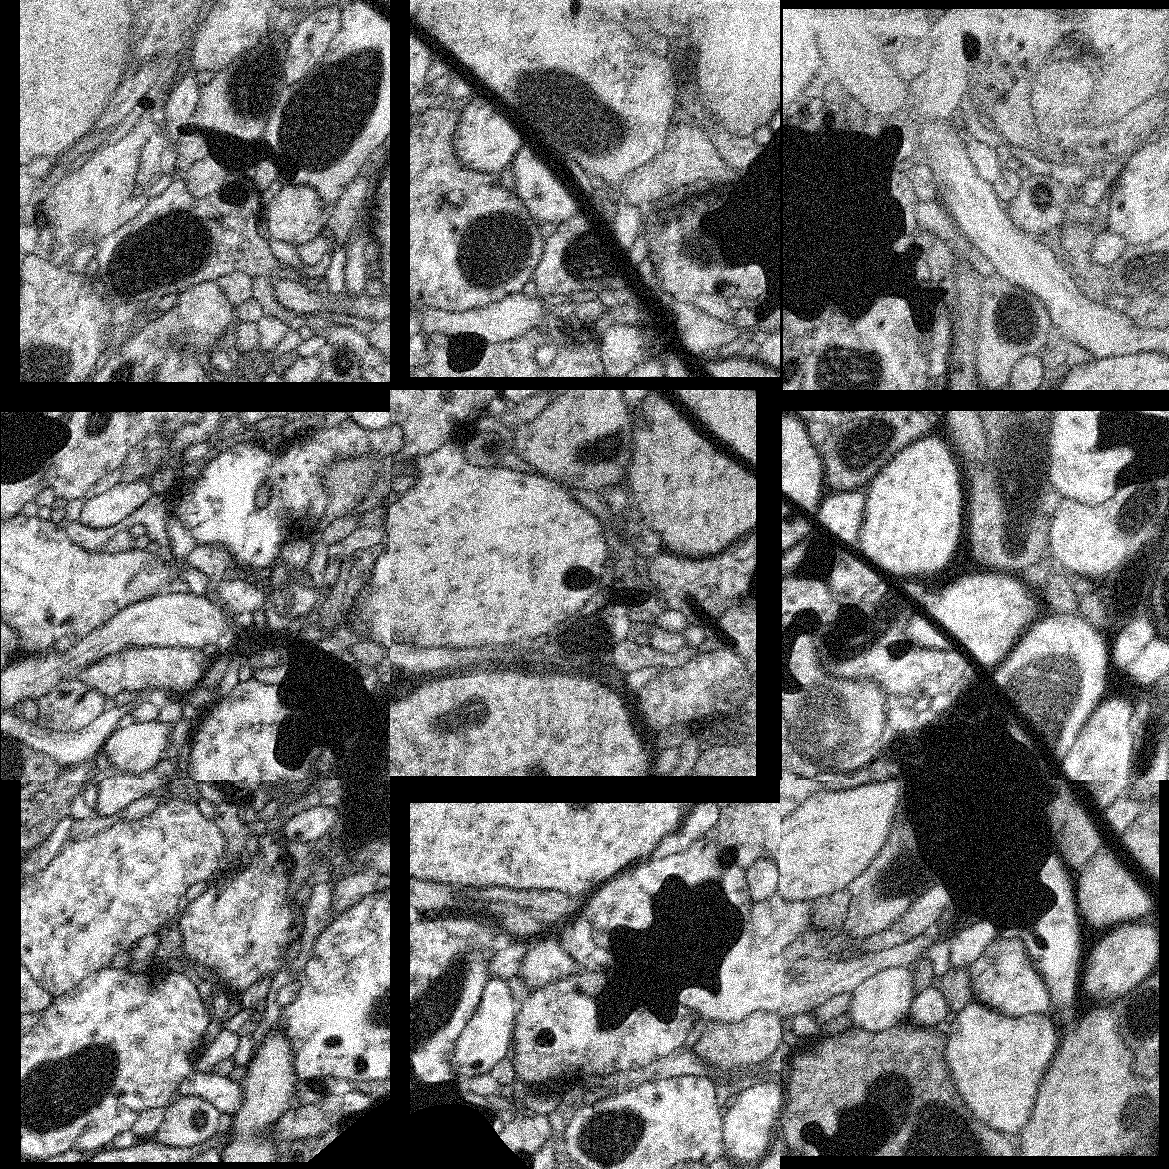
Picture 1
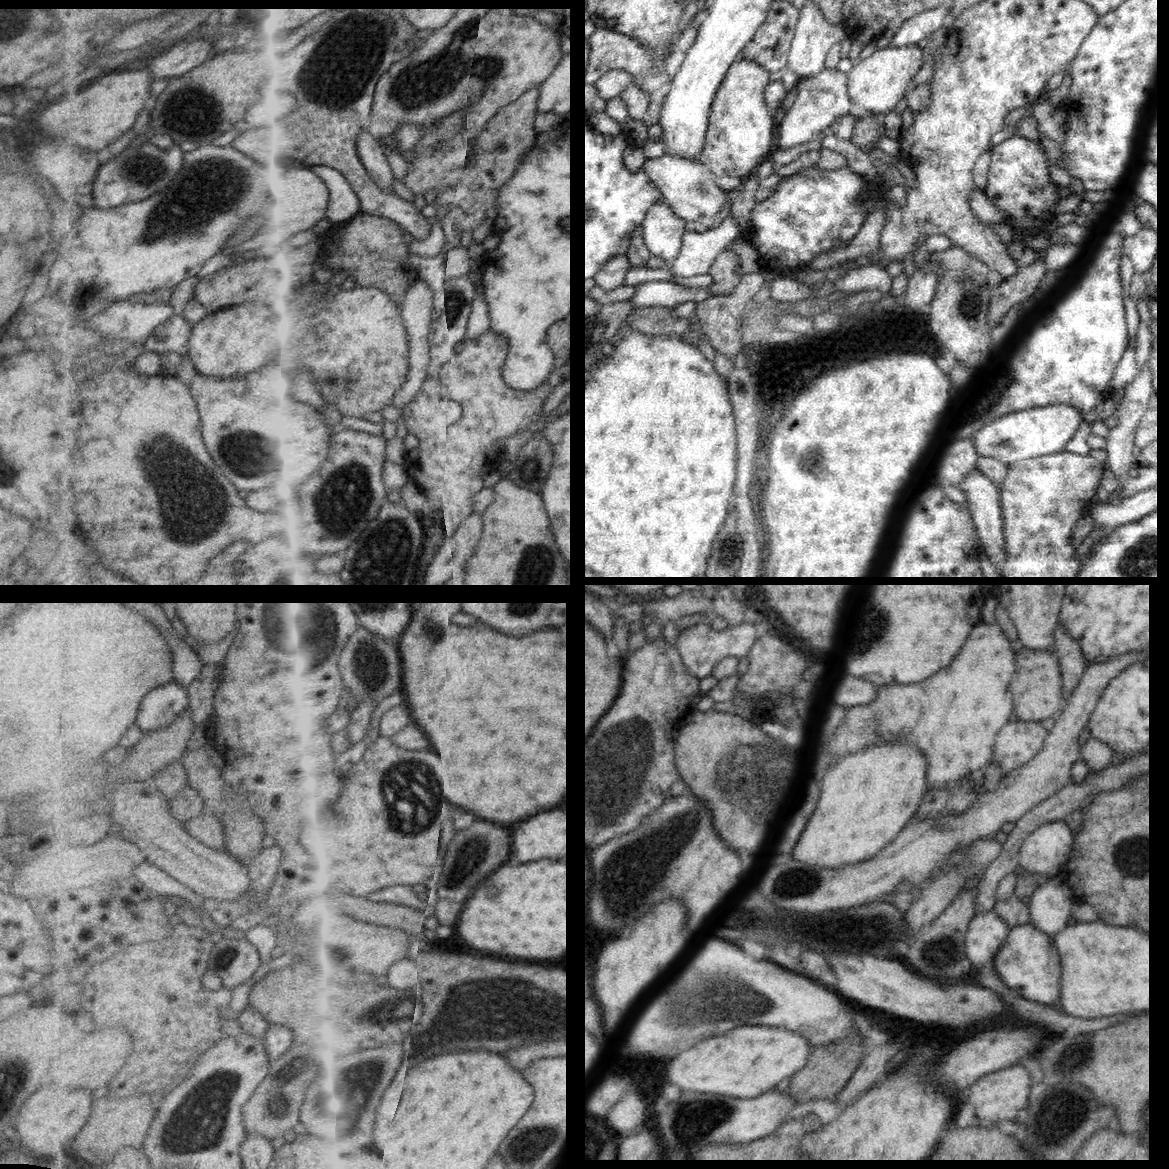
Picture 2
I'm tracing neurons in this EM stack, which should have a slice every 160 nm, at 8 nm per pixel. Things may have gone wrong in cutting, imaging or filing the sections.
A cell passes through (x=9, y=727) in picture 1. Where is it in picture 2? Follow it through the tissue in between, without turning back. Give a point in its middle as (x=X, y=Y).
(x=812, y=37)

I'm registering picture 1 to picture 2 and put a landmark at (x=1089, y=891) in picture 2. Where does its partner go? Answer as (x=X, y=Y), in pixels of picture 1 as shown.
(x=927, y=1038)

